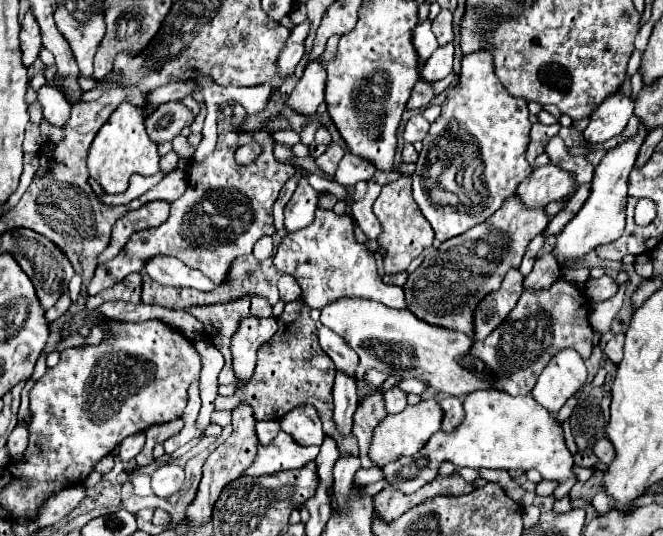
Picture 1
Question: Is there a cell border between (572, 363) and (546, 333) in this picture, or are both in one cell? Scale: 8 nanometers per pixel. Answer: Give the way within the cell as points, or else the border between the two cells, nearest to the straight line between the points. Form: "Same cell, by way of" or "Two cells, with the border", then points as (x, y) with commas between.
Two cells, with the border (531, 394), (539, 375), (541, 375), (547, 363), (559, 351), (568, 348), (576, 349), (577, 353), (582, 355), (582, 358), (585, 360)

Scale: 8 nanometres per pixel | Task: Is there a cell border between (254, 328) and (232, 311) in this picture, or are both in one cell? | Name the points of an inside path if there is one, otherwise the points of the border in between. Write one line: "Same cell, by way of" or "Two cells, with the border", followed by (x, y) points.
Two cells, with the border (237, 380), (232, 368), (230, 346), (233, 335), (240, 328), (240, 322), (244, 318), (248, 318), (248, 316), (258, 318), (273, 316)

